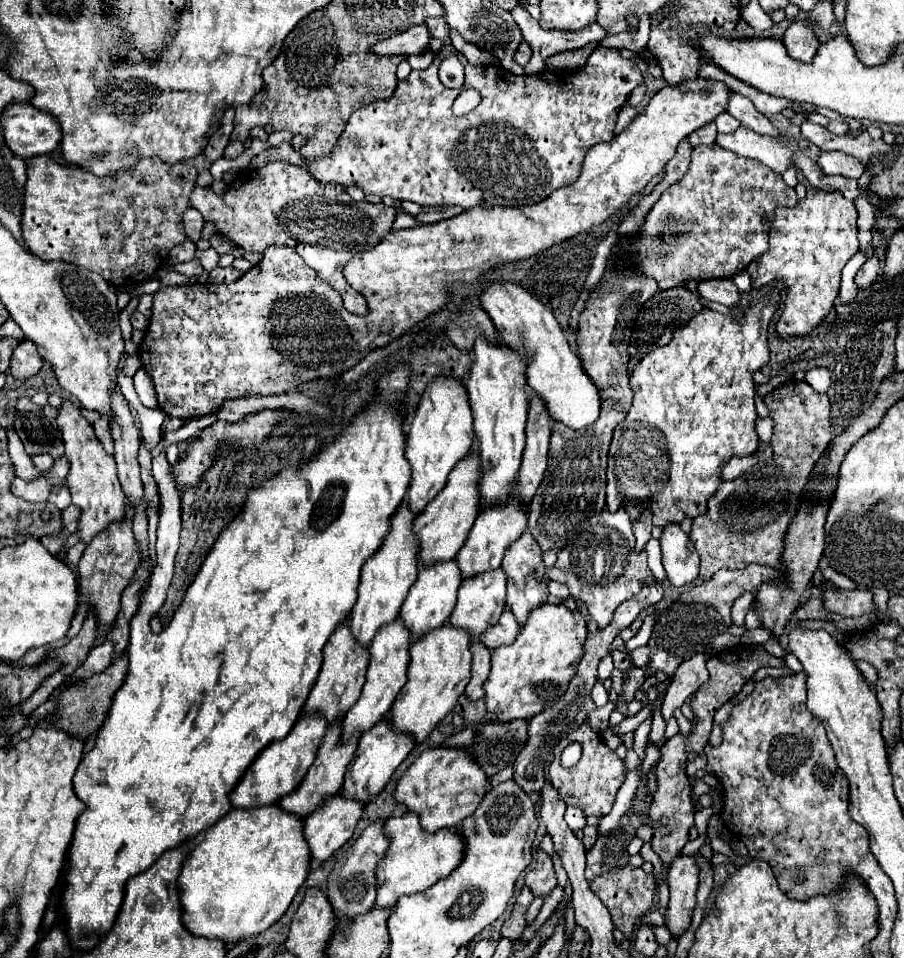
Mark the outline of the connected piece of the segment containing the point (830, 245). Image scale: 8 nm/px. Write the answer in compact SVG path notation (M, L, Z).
M810 192L794 208L776 208L774 220L768 228L770 248L746 270L752 278L752 288L762 288L774 280L786 284L784 312L776 324L780 338L806 336L834 306L840 272L858 252L856 218L858 212L854 202L840 196L840 192Z

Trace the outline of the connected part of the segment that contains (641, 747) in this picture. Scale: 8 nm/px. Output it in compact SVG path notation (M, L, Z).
M644 720L640 724L640 728L634 732L634 752L640 756L640 760L644 758L644 750L646 750L646 738L648 738L648 732L650 732L650 726L652 726L652 720Z

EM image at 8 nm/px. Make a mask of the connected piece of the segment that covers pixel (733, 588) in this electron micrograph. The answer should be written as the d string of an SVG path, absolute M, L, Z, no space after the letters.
M750 564L744 570L730 570L722 568L716 572L708 582L702 582L700 586L694 586L686 592L680 594L676 602L690 602L690 604L704 604L722 616L724 624L730 628L730 608L734 600L742 592L756 592L760 584L776 580L776 574L780 574L776 568L760 566L760 564Z

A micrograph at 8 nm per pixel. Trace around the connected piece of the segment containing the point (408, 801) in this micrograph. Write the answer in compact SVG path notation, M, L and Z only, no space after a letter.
M432 748L422 752L398 780L394 800L396 804L406 806L408 812L418 814L420 826L426 832L438 832L442 828L456 828L464 818L472 816L486 794L486 784L486 774L466 752L454 748Z

